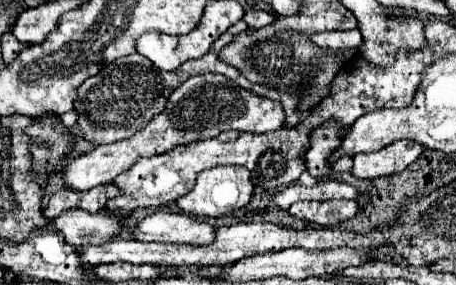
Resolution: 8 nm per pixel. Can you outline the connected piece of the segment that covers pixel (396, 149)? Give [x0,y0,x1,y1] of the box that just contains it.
[351,139,423,179]

